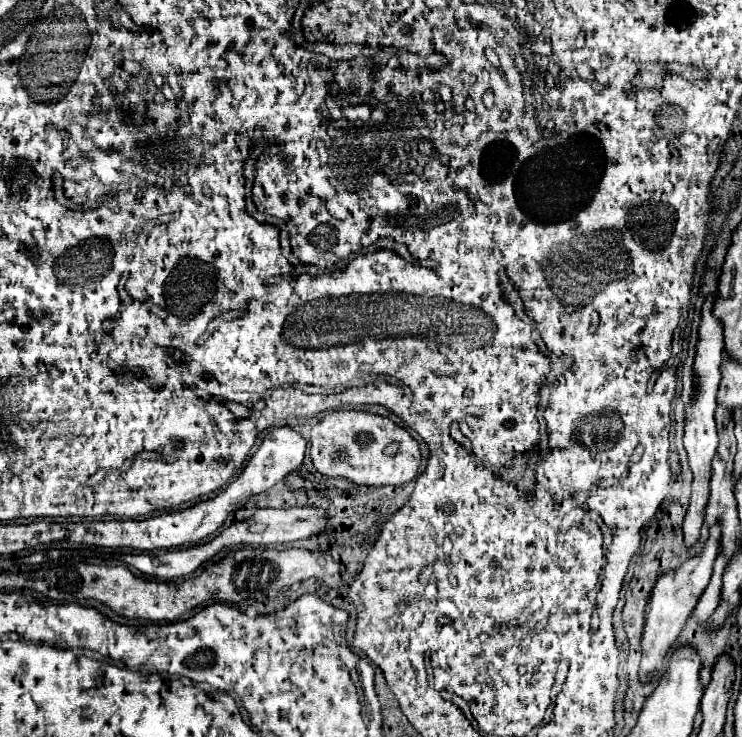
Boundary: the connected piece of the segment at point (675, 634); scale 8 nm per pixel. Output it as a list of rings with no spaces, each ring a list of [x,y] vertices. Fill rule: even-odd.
[[[714,526],[710,530],[710,540],[704,544],[704,550],[698,556],[688,558],[678,570],[666,572],[664,576],[658,578],[658,582],[656,582],[656,586],[652,590],[650,608],[648,608],[648,614],[646,614],[646,626],[644,626],[644,634],[642,634],[640,676],[652,676],[652,674],[662,672],[664,658],[666,658],[668,650],[680,638],[680,632],[682,632],[690,612],[694,610],[694,606],[698,604],[702,592],[706,590],[706,586],[710,582],[712,566],[714,566],[716,552],[718,552],[718,536],[720,536],[718,526]]]

